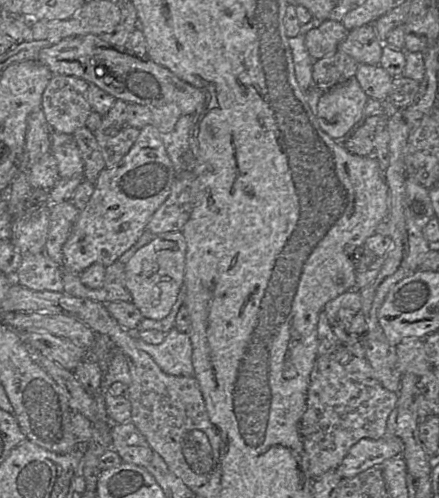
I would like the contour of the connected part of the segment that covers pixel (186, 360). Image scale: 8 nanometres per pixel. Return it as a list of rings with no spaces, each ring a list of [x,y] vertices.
[[[174,326],[172,327],[167,333],[166,333],[166,337],[165,339],[160,343],[160,344],[149,344],[149,343],[146,343],[144,342],[143,340],[141,340],[140,338],[138,338],[136,336],[136,333],[135,331],[132,332],[133,334],[135,334],[135,345],[138,349],[146,352],[147,354],[149,354],[152,359],[156,362],[156,364],[161,368],[161,370],[166,373],[166,374],[169,374],[169,375],[174,375],[174,376],[186,376],[186,377],[191,377],[194,375],[194,368],[193,368],[193,364],[192,364],[192,344],[191,344],[191,340],[190,340],[190,337],[188,335],[188,332],[180,332],[177,330],[177,328]]]

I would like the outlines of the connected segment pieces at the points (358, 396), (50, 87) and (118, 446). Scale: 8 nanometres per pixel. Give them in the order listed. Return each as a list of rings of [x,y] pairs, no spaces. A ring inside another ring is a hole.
[[[339,343],[333,353],[318,355],[310,374],[306,411],[299,423],[299,434],[308,458],[310,476],[314,479],[330,469],[337,469],[349,450],[361,439],[375,440],[387,434],[387,419],[396,408],[398,396],[399,392],[391,392],[383,387],[365,357],[355,355],[347,346]]]
[[[53,75],[49,80],[42,95],[41,108],[54,132],[72,135],[76,129],[85,126],[91,112],[88,85],[89,83],[84,79],[68,75]]]
[[[131,422],[113,424],[111,429],[112,447],[123,462],[146,468],[153,456],[153,449],[144,435]]]

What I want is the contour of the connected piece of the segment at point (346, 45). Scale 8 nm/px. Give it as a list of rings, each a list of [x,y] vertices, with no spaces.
[[[365,24],[349,31],[337,51],[355,59],[359,64],[379,65],[383,43],[377,38],[374,24]]]

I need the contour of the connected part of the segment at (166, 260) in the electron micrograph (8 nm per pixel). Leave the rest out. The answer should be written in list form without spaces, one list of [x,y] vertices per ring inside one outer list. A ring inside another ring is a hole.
[[[181,231],[157,235],[138,249],[125,264],[125,286],[131,294],[131,302],[144,318],[161,320],[174,305],[184,283],[187,244]]]

